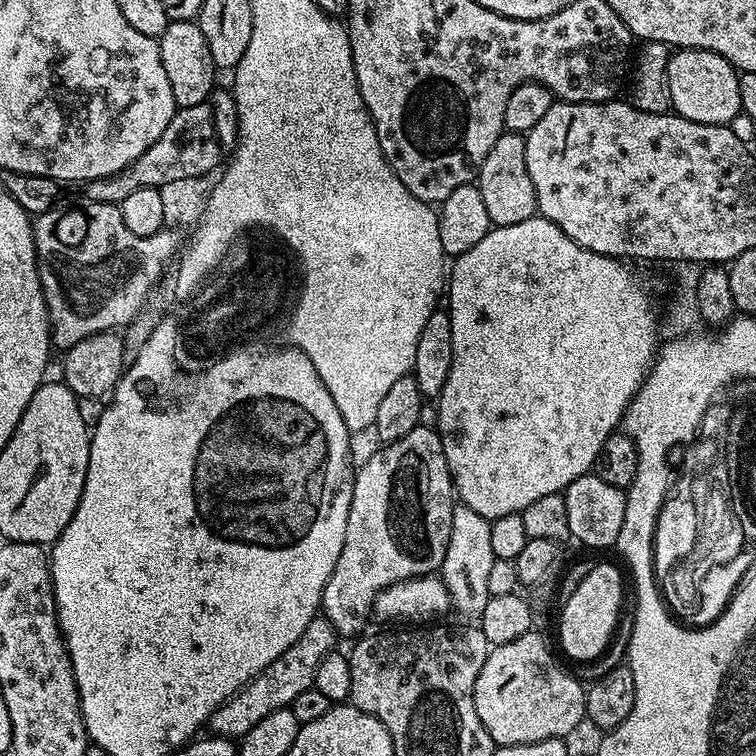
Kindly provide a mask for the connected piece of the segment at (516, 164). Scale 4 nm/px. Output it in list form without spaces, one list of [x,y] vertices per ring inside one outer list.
[[[507,130],[500,133],[498,142],[490,146],[490,154],[480,163],[474,183],[480,189],[493,226],[514,226],[514,222],[526,222],[537,215],[536,191],[534,182],[530,182],[530,170],[526,170],[526,146],[521,133]]]

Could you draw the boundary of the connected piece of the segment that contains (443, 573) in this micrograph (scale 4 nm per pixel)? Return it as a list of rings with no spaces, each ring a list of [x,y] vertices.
[[[457,503],[450,522],[450,542],[446,546],[446,558],[438,569],[438,575],[450,594],[455,611],[465,612],[472,618],[479,617],[491,596],[489,573],[496,560],[494,550],[490,550],[490,522],[482,514],[470,510],[470,506]]]

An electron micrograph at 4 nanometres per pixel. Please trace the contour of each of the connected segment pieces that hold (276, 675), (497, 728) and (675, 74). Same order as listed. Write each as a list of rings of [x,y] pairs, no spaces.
[[[317,614],[310,626],[302,630],[302,638],[298,638],[298,642],[290,646],[290,650],[278,654],[278,658],[274,658],[274,662],[266,666],[264,672],[259,672],[250,683],[244,685],[215,712],[210,721],[211,731],[217,736],[242,738],[247,732],[254,730],[254,726],[258,726],[258,722],[262,722],[266,714],[274,714],[274,710],[289,707],[294,698],[302,694],[302,690],[312,687],[318,662],[322,662],[326,654],[334,651],[336,643],[338,637],[334,626],[330,626],[330,622],[322,614]]]
[[[533,630],[522,634],[522,638],[514,638],[514,642],[495,645],[474,682],[474,706],[493,745],[568,738],[579,726],[580,719],[585,719],[585,685],[580,685],[552,657],[547,642],[538,632]]]
[[[697,48],[673,51],[668,58],[668,88],[670,108],[675,115],[699,124],[731,125],[735,116],[741,115],[738,98],[737,69],[726,58]]]

